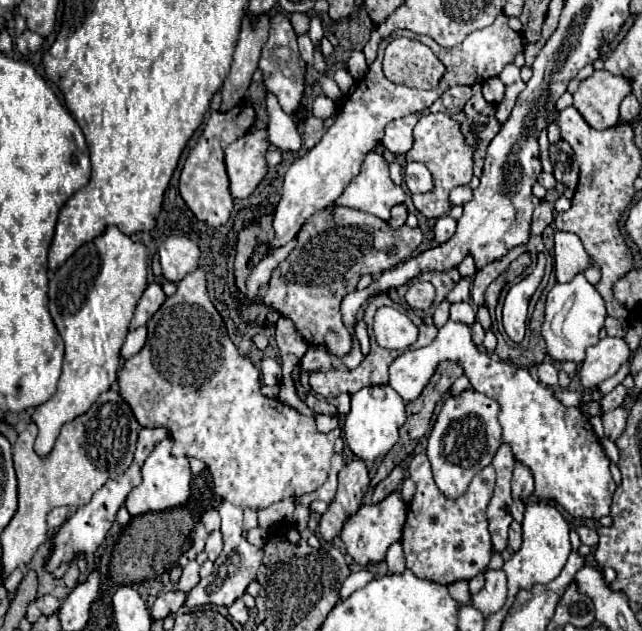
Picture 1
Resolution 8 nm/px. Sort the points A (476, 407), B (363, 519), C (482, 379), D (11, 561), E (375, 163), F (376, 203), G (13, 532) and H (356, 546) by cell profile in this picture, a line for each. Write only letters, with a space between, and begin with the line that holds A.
A
B H
C
D G
E F

